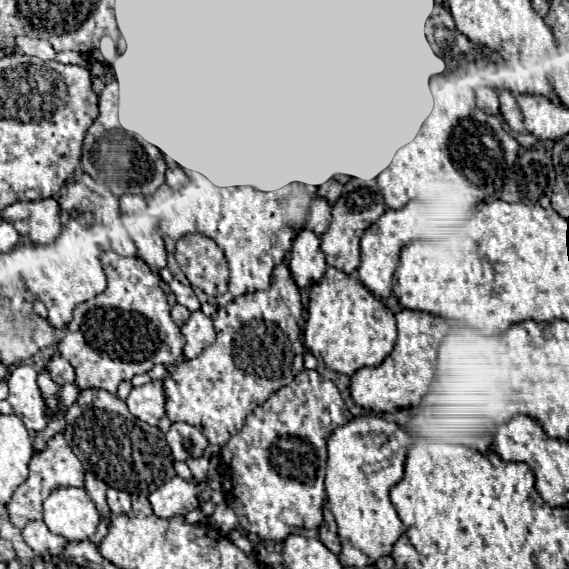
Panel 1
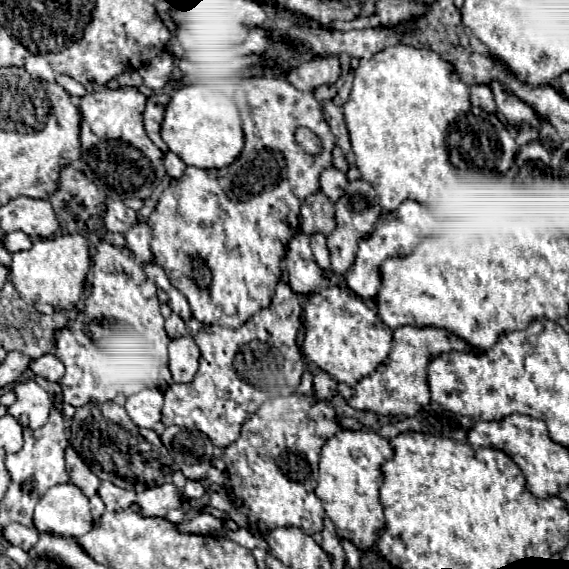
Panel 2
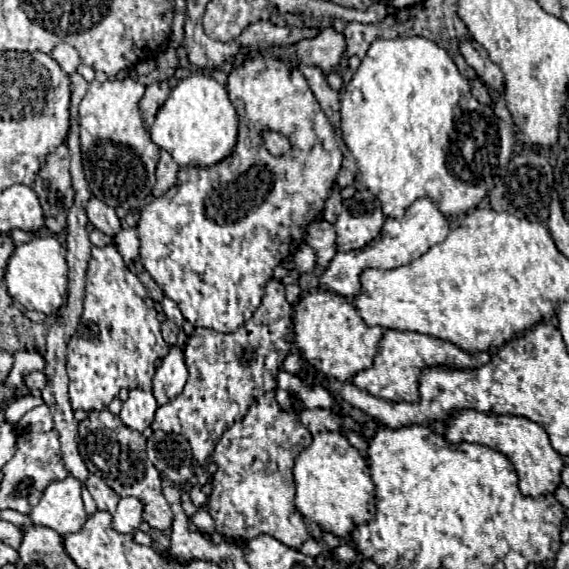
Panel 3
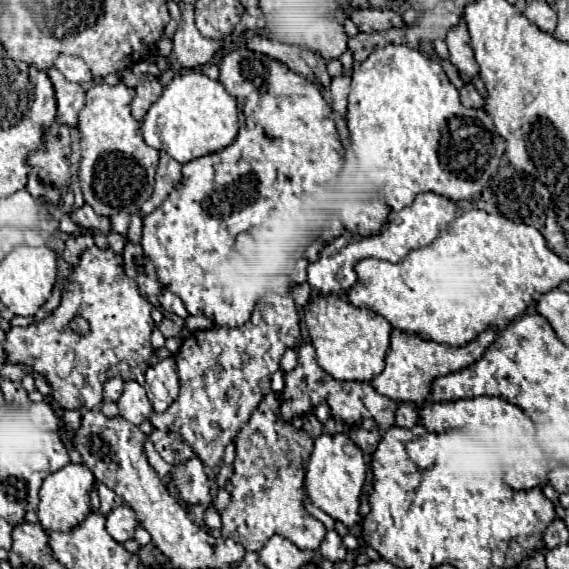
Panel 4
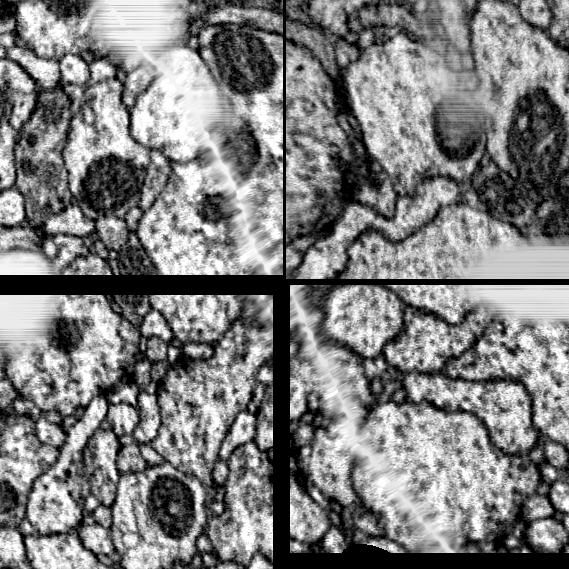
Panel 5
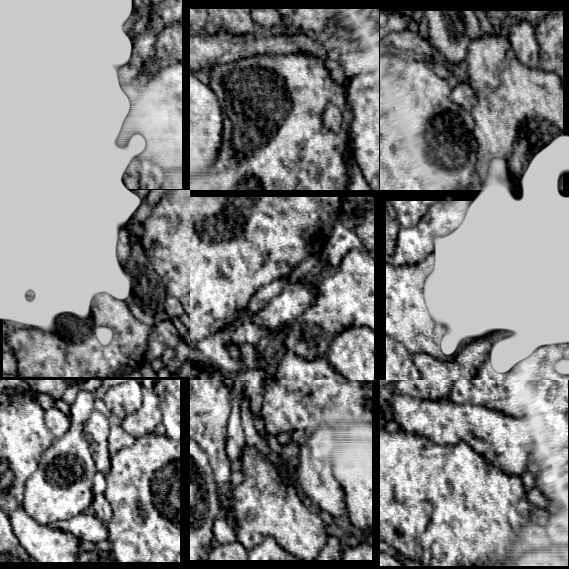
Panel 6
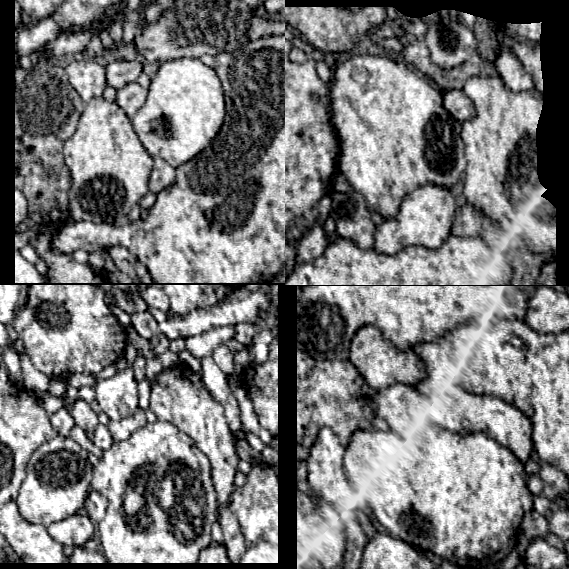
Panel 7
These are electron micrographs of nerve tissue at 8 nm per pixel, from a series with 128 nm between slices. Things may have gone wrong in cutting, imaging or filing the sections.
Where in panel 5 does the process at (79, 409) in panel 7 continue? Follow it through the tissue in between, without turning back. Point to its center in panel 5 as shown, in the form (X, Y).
(100, 455)

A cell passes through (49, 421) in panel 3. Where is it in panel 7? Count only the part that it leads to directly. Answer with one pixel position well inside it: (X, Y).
(62, 422)

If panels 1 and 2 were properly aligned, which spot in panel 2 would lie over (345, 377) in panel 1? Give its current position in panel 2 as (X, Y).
(341, 386)

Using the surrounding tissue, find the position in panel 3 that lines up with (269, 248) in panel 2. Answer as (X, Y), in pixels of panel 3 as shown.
(259, 257)

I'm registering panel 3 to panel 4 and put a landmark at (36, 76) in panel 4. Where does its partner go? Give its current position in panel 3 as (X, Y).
(37, 69)

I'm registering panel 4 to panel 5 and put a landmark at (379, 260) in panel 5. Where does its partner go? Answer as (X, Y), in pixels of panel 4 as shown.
(371, 276)

